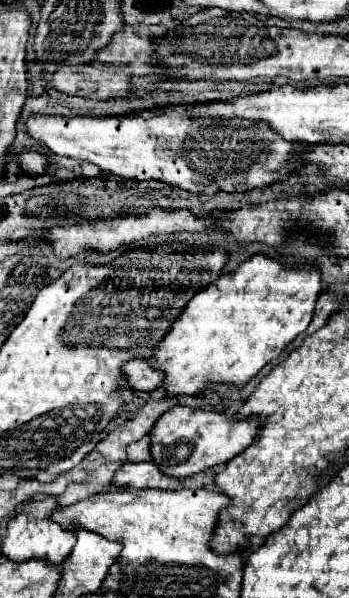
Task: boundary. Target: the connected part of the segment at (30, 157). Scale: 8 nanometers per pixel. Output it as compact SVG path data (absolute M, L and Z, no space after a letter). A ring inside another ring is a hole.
M21 151L19 163L21 163L23 171L29 175L41 175L41 173L45 173L45 167L47 167L47 159L43 155L39 155L37 151Z

